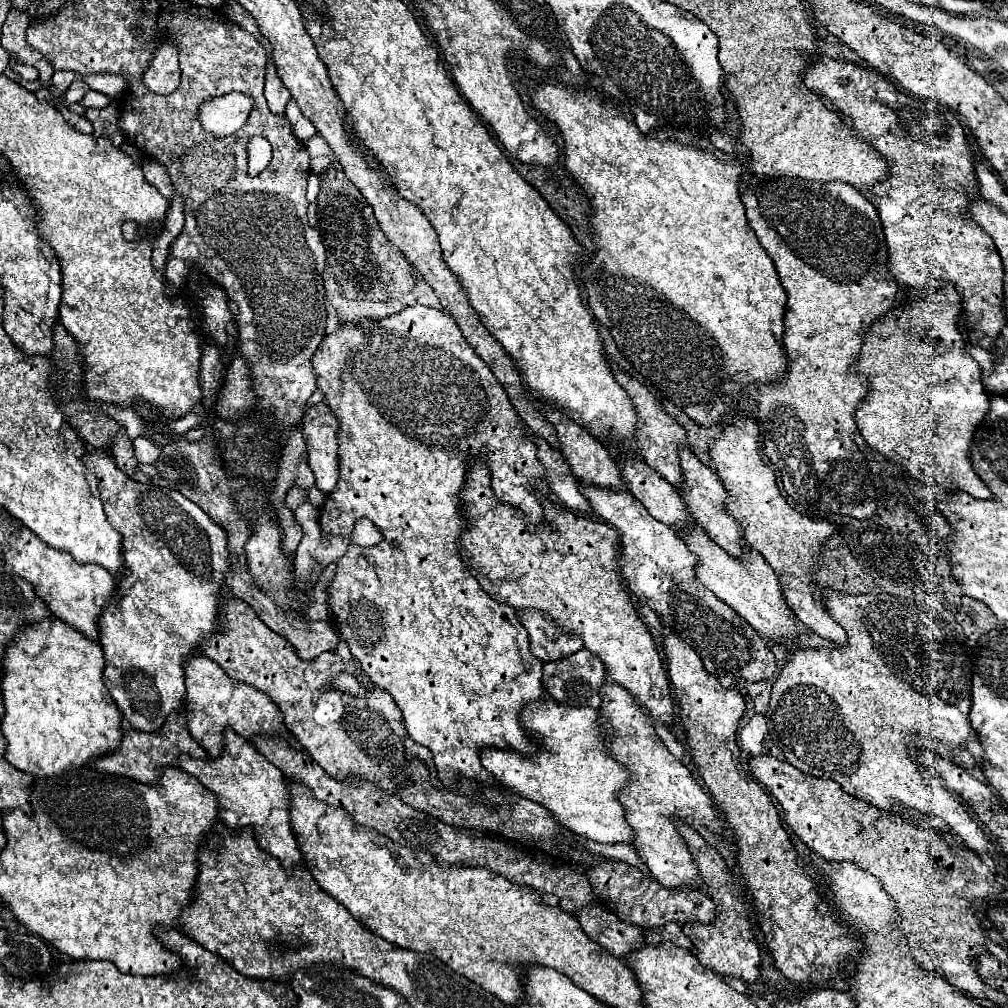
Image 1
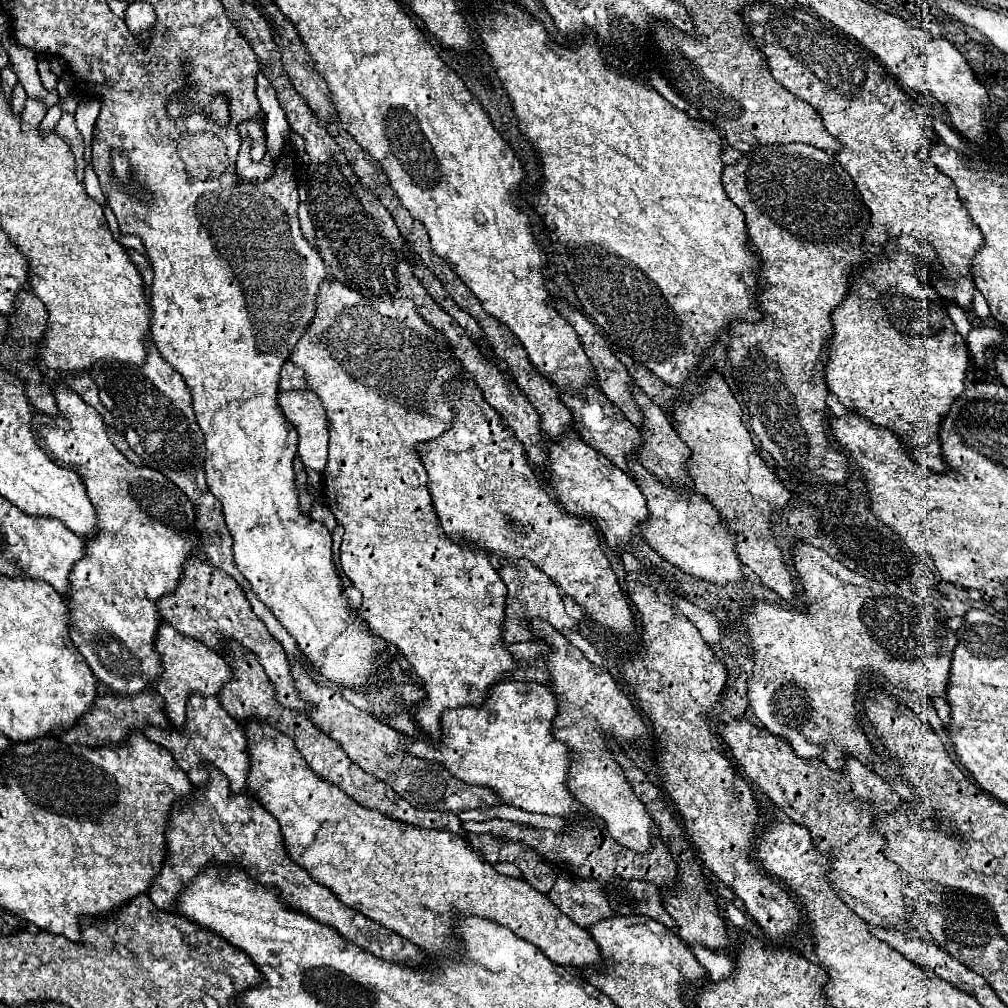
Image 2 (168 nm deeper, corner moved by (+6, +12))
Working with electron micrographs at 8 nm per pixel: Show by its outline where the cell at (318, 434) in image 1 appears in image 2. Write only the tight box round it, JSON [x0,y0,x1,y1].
[279,389,327,471]

